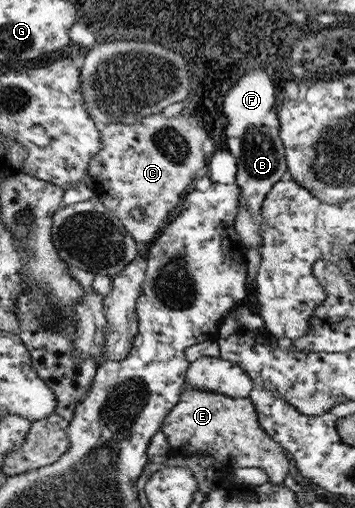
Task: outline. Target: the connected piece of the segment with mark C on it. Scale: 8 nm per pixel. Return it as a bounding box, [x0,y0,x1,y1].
[88,112,206,246]

